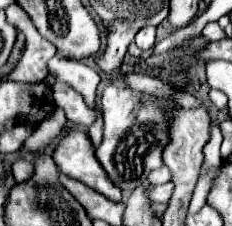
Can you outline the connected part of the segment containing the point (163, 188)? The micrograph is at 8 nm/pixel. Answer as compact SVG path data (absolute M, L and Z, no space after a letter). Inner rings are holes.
M172 183L150 187L150 201L152 201L152 203L168 203L168 199L170 199L170 195L172 195L172 189L174 189Z

